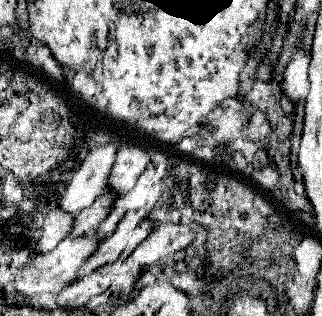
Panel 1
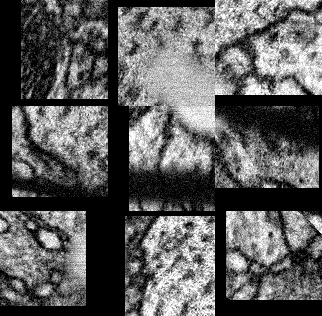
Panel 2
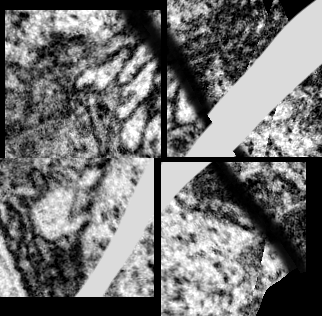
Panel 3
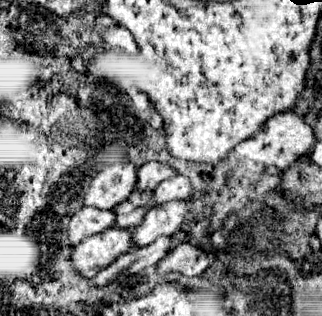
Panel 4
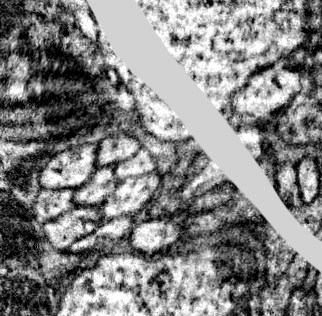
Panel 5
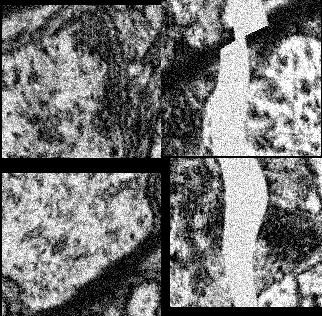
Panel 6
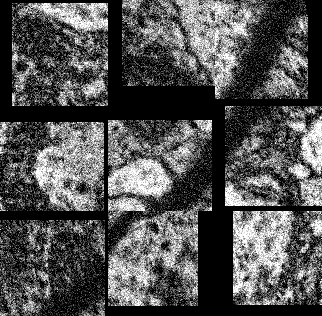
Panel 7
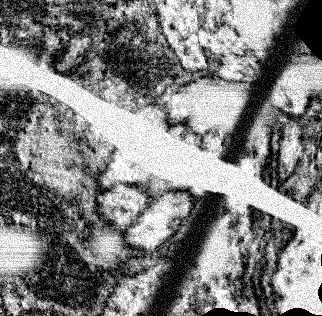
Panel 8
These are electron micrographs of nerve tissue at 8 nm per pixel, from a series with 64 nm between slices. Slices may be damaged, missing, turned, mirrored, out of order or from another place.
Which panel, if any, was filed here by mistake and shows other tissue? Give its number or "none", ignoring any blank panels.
2

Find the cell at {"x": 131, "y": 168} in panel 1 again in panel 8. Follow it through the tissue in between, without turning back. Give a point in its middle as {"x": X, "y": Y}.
{"x": 179, "y": 99}

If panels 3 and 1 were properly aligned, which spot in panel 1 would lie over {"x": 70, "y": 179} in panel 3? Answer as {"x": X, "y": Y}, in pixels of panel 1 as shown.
{"x": 229, "y": 147}

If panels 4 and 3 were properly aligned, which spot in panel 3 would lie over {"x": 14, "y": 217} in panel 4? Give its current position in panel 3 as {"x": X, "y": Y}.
{"x": 222, "y": 57}

